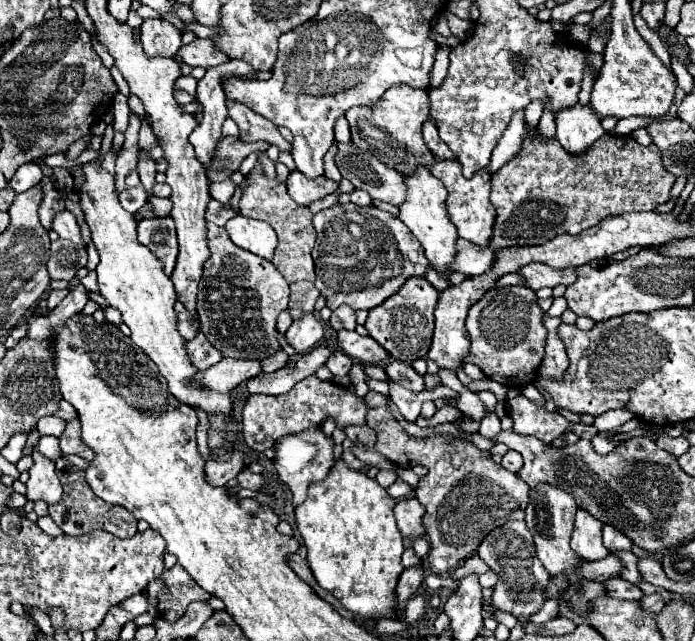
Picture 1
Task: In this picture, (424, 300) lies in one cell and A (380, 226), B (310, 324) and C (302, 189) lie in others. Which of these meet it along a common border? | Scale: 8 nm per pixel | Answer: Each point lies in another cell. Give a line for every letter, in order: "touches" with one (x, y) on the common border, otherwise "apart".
A: touches (397, 291)
B: apart
C: apart

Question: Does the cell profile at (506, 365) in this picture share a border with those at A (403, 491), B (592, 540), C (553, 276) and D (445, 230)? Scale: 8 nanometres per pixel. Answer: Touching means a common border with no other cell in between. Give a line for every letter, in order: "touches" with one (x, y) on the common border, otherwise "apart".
A: apart
B: apart
C: touches (529, 288)
D: apart

